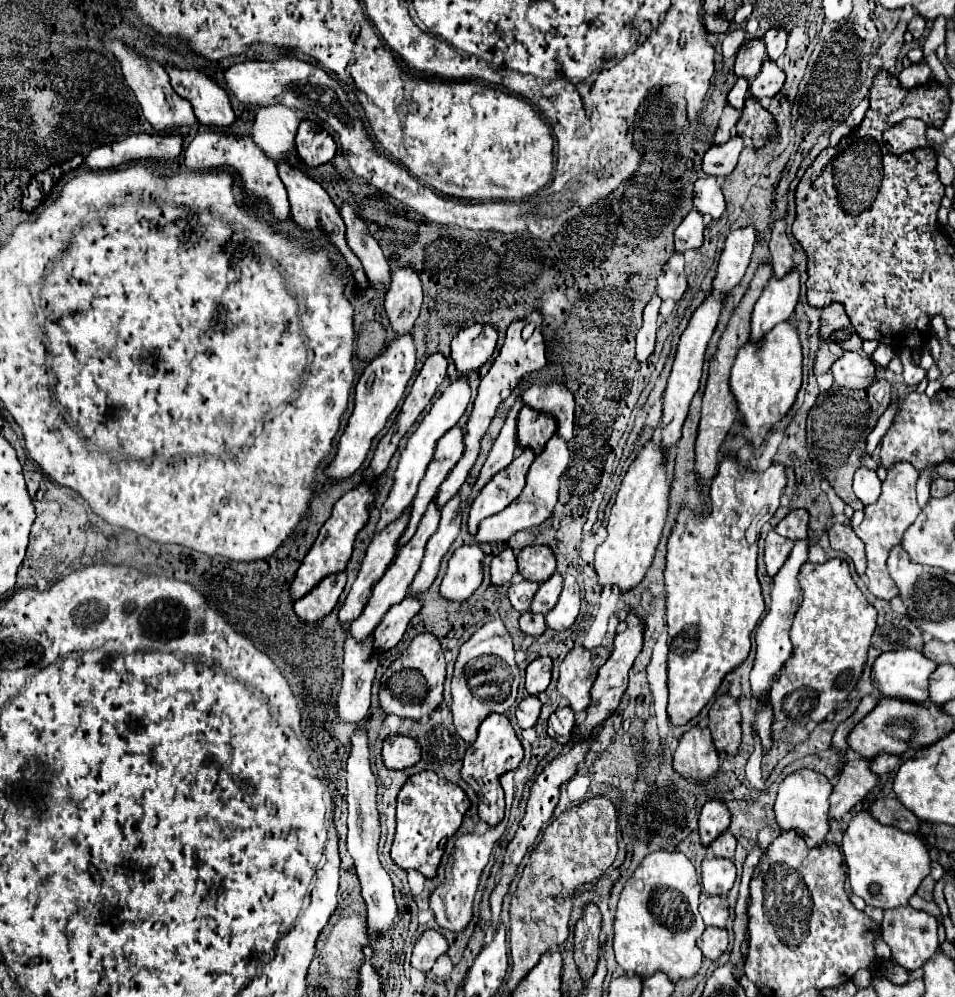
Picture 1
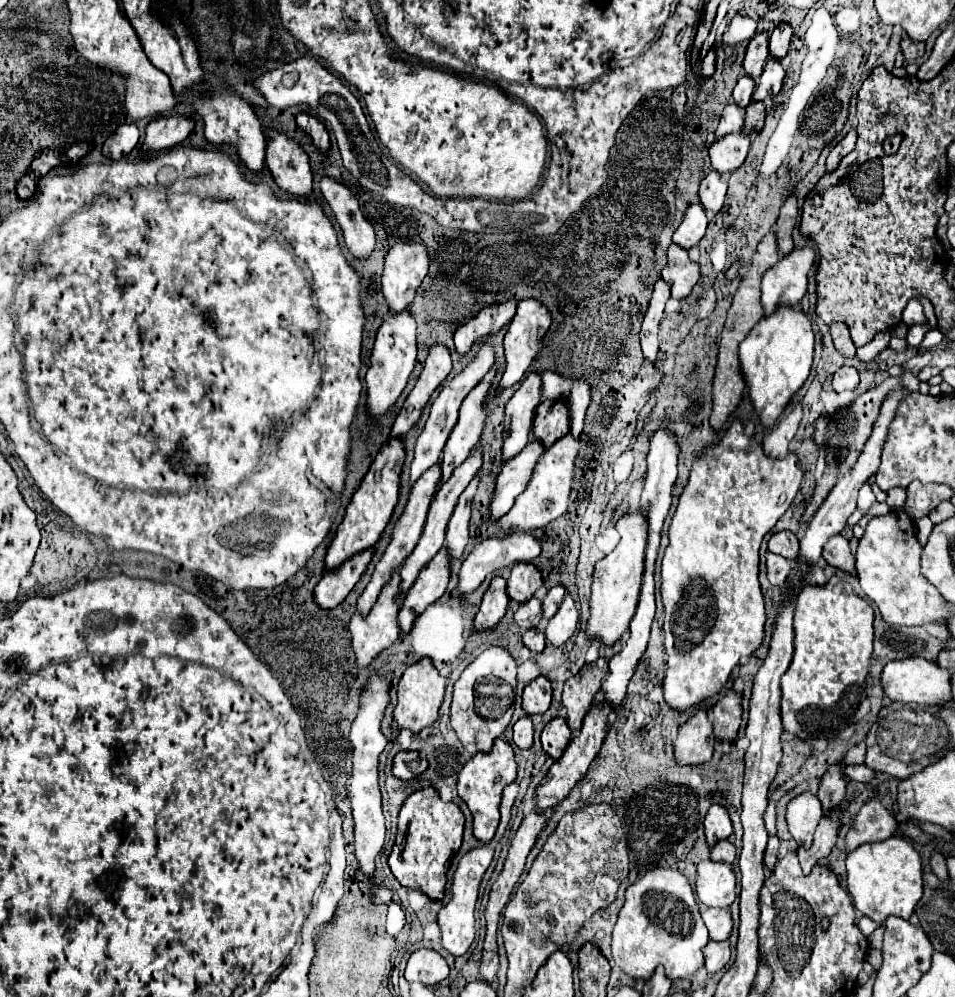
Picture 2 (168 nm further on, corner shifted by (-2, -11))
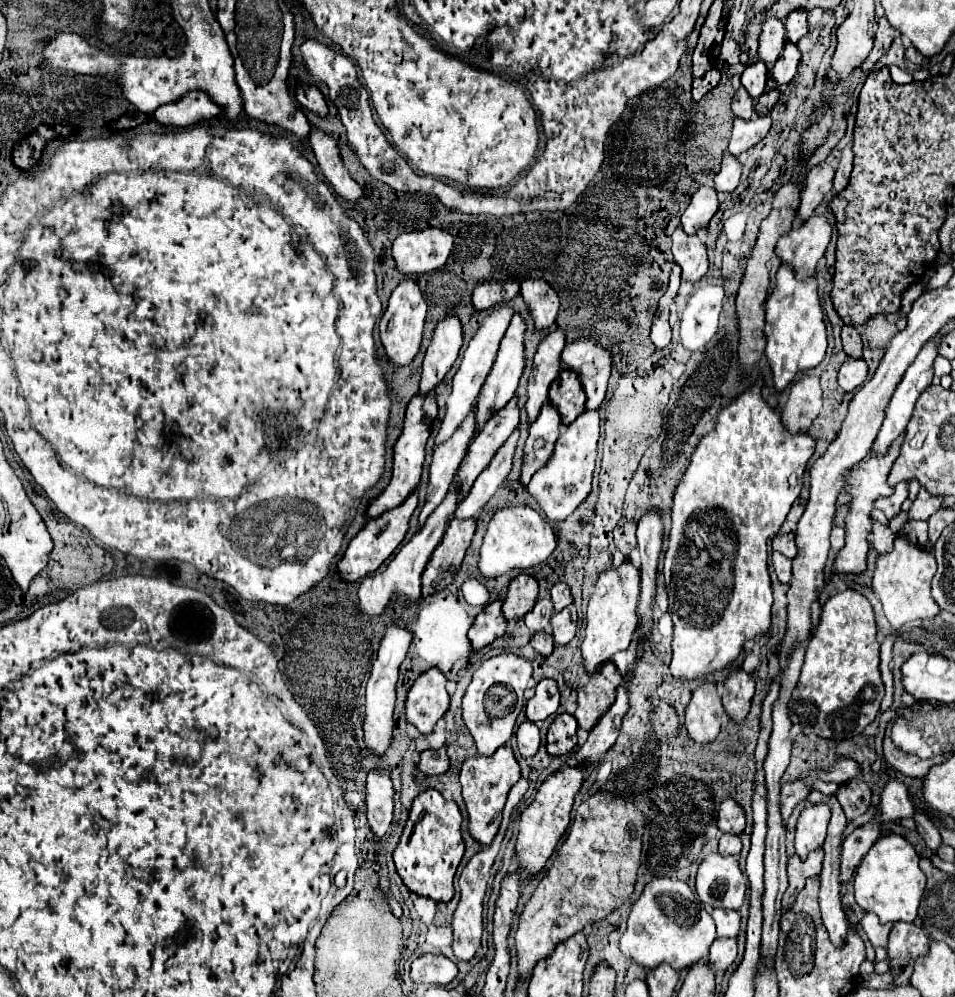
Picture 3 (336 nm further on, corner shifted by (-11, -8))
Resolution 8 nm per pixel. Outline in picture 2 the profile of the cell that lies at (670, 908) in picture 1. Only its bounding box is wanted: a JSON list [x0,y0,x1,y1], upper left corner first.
[612,868,706,980]

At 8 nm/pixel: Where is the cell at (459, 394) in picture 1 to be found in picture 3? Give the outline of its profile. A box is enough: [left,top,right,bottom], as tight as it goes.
[435,307,513,445]

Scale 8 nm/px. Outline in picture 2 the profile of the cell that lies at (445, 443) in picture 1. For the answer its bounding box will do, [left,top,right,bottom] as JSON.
[442,366,496,482]

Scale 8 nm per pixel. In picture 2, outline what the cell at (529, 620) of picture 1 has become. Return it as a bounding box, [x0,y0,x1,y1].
[522,628,546,652]

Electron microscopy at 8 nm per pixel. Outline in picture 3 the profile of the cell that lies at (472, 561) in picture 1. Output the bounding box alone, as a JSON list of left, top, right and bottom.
[479,507,555,577]

